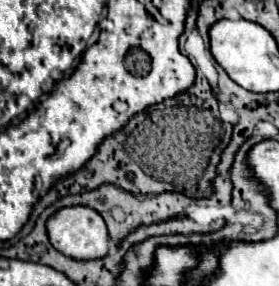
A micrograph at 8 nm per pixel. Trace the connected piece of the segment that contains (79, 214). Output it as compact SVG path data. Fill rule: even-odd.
M64 207L48 221L48 237L50 243L60 251L66 253L66 257L76 261L92 261L102 259L110 249L110 237L106 223L102 221L100 213L90 207Z

